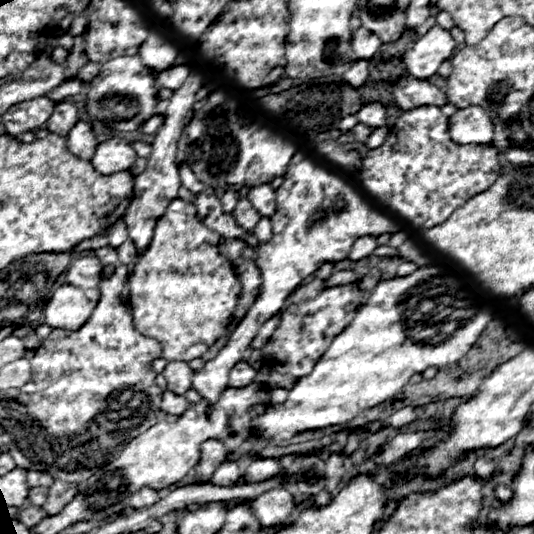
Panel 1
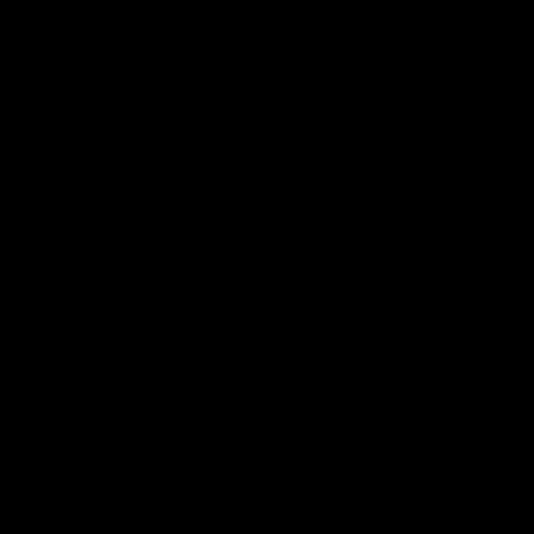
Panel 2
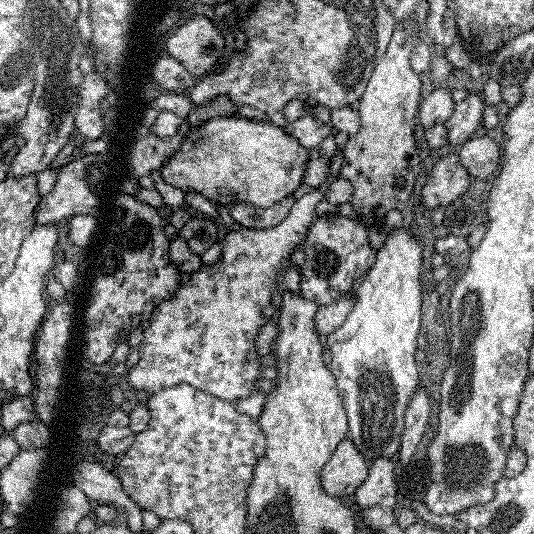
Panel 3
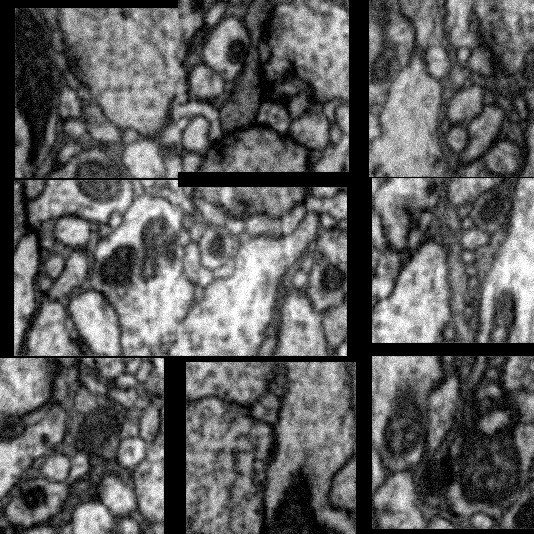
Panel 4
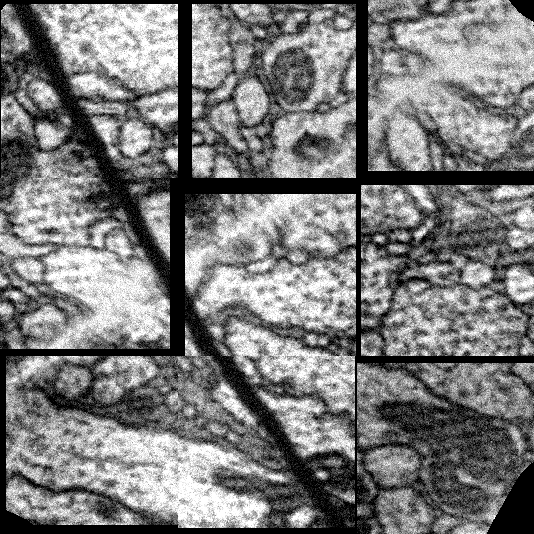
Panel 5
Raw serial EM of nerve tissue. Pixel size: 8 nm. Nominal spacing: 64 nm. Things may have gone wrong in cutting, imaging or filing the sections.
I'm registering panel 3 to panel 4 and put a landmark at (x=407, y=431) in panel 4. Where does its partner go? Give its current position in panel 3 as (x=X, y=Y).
(x=382, y=434)

